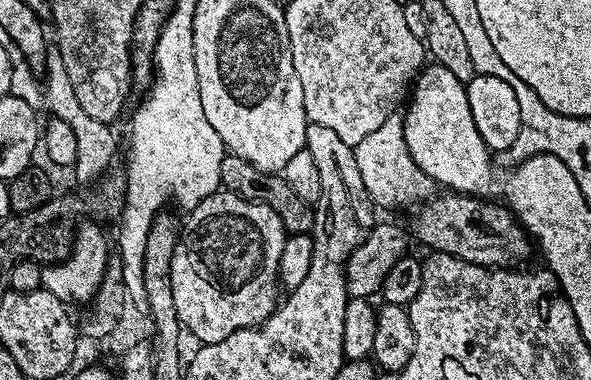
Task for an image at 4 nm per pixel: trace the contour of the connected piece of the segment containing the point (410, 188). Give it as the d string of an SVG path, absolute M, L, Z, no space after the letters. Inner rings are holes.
M395 112L381 128L369 133L364 140L354 144L354 160L365 182L366 191L378 208L391 209L399 205L416 206L434 196L437 185L413 161L404 137L404 121L400 112Z

